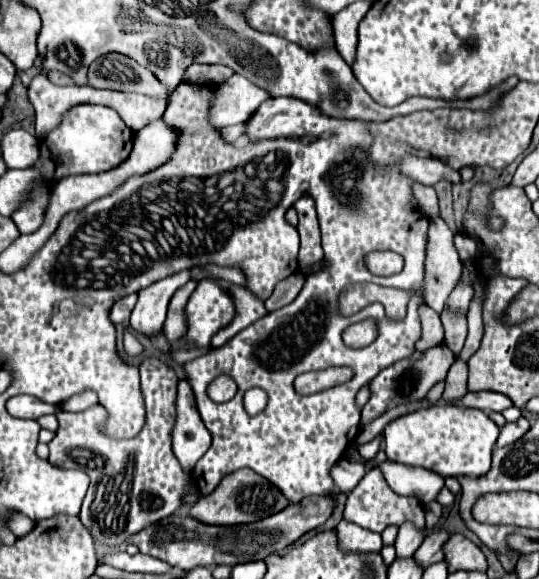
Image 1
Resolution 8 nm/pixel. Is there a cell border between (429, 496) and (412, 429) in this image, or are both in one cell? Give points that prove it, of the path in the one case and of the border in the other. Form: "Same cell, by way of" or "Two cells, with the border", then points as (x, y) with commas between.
Two cells, with the border (387, 460), (399, 464), (404, 464), (407, 466), (426, 468), (428, 471), (436, 472), (439, 476), (443, 476), (443, 478), (445, 479)

